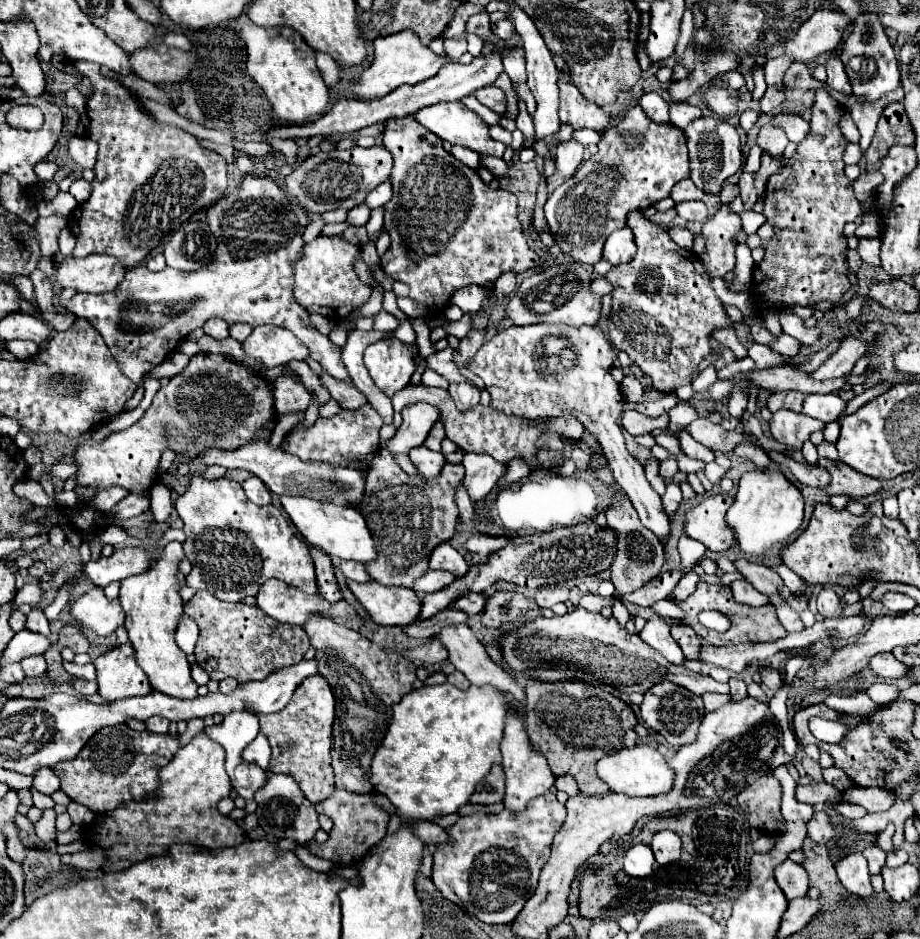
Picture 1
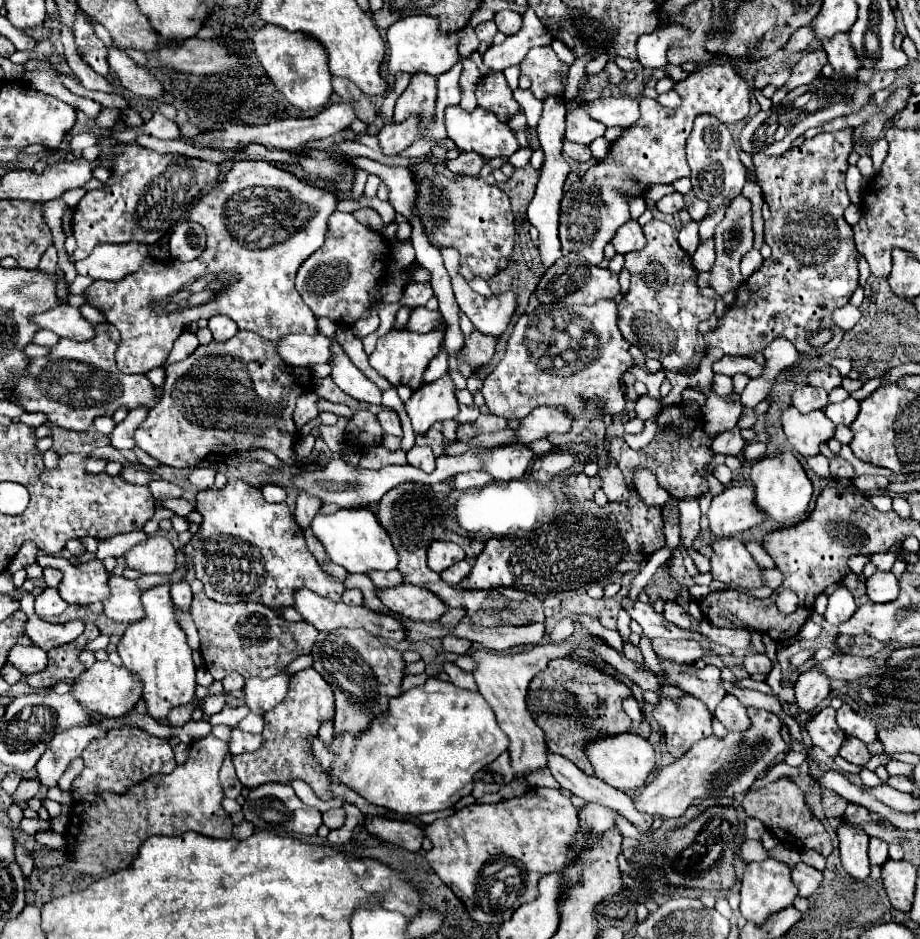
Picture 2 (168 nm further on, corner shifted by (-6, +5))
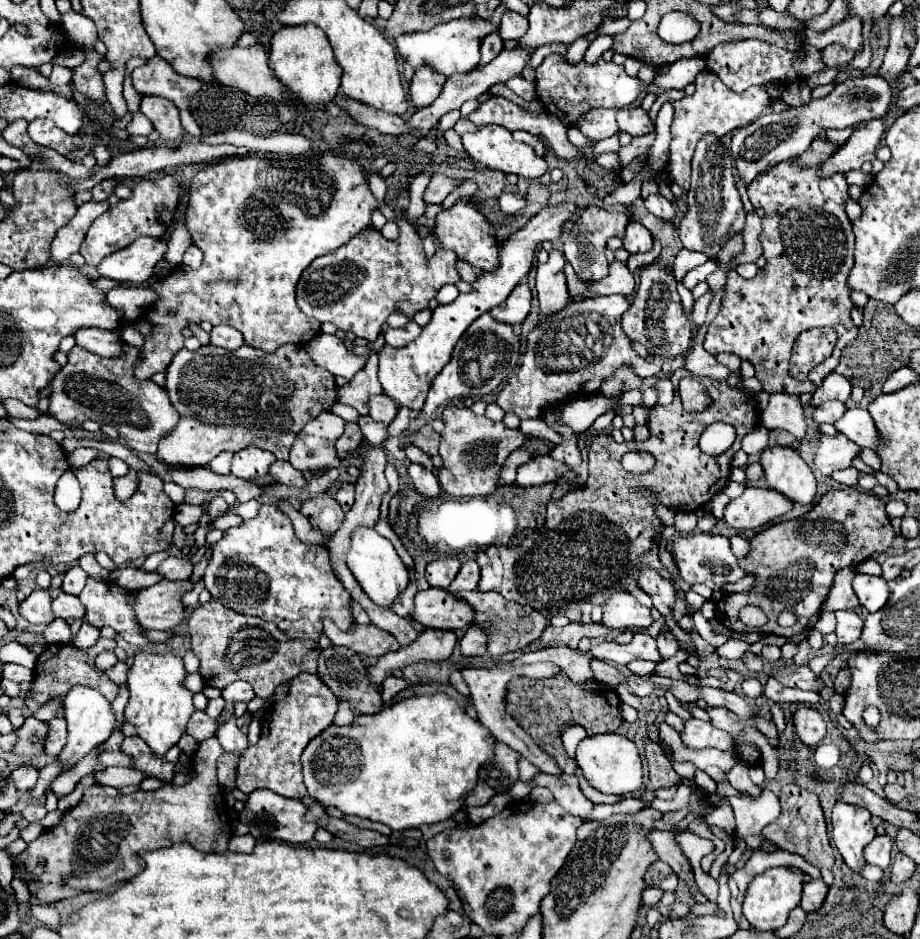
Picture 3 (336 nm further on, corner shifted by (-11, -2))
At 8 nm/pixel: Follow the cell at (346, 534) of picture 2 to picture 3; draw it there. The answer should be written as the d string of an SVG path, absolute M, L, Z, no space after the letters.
M360 527L352 535L352 545L346 555L346 563L348 563L350 571L354 573L354 577L358 579L364 593L380 607L390 609L394 605L394 601L398 599L398 595L410 585L410 573L404 567L404 563L400 561L394 545L386 537L378 535L374 529Z

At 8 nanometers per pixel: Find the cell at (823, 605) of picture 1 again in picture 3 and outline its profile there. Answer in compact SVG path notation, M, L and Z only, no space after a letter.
M836 611L836 619L838 619L836 635L838 635L840 645L848 645L848 643L854 643L856 639L860 639L864 623L854 611Z

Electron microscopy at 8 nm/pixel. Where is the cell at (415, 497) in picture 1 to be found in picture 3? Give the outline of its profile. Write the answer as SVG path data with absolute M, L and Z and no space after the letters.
M466 591L466 593L456 593L456 597L466 599L474 611L476 611L476 621L474 625L484 625L484 629L490 633L490 645L488 649L496 649L500 653L510 653L528 647L532 641L536 641L544 627L546 627L546 617L542 617L538 611L524 609L518 603L508 603L502 595L498 593L482 593L482 591Z

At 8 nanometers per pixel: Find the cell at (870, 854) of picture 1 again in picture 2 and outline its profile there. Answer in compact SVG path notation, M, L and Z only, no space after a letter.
M871 838L871 842L869 842L869 860L871 860L871 864L881 866L887 858L889 858L887 856L887 842L883 842L879 838Z

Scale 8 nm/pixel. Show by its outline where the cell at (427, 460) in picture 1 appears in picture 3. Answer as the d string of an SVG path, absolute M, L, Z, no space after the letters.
M410 463L408 465L408 477L416 489L416 493L420 493L424 499L434 499L440 495L440 485L434 473L426 471L422 465Z

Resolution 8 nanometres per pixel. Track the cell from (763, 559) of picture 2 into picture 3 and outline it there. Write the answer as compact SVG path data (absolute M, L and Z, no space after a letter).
M740 535L730 537L730 547L732 547L732 553L734 553L738 559L742 559L742 557L748 555L748 539L744 539L744 537L740 537Z

